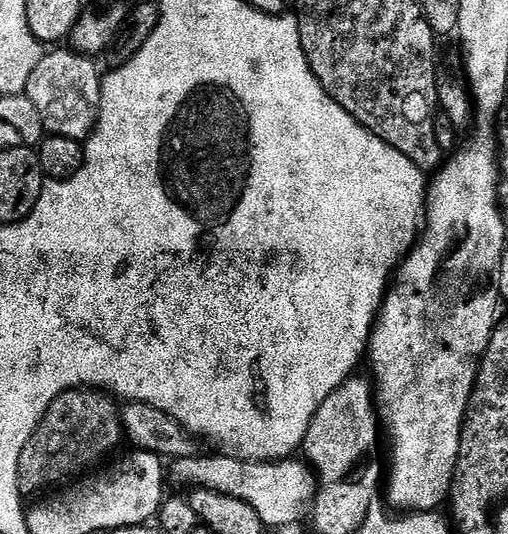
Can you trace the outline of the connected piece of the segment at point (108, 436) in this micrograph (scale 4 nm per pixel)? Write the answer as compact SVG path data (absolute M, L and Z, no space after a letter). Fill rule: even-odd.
M94 388L66 390L61 396L57 396L53 404L49 404L33 436L29 436L25 448L21 448L20 491L27 496L50 491L82 475L84 473L82 470L86 466L91 466L98 458L105 457L119 441L122 443L125 438L123 420L120 407L115 405L117 402L112 395ZM58 482L63 483L58 484ZM38 490L43 491L38 492Z

